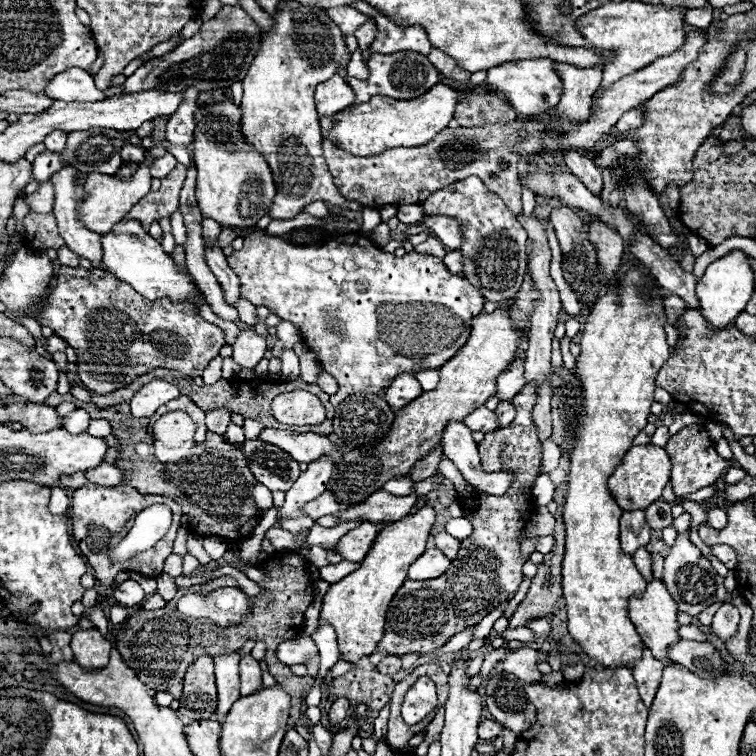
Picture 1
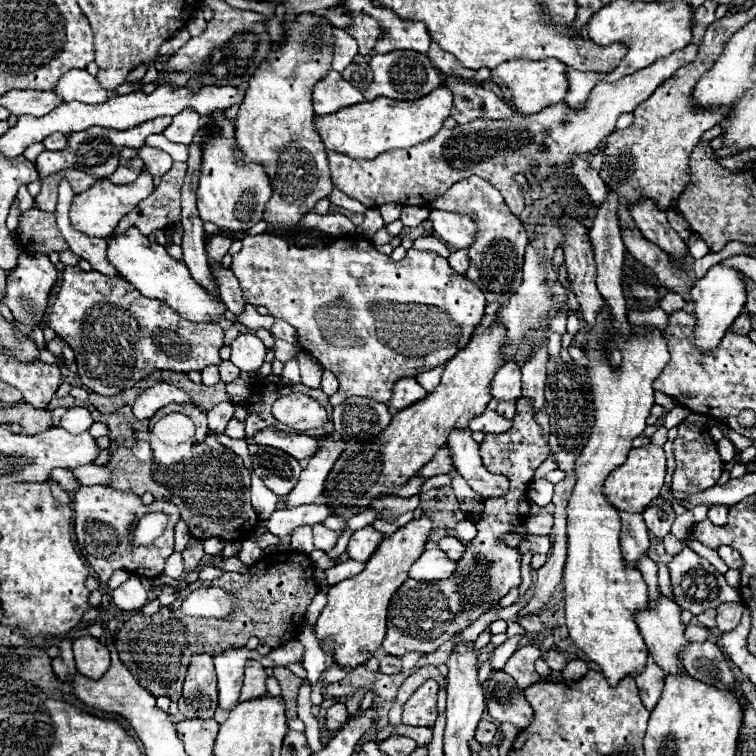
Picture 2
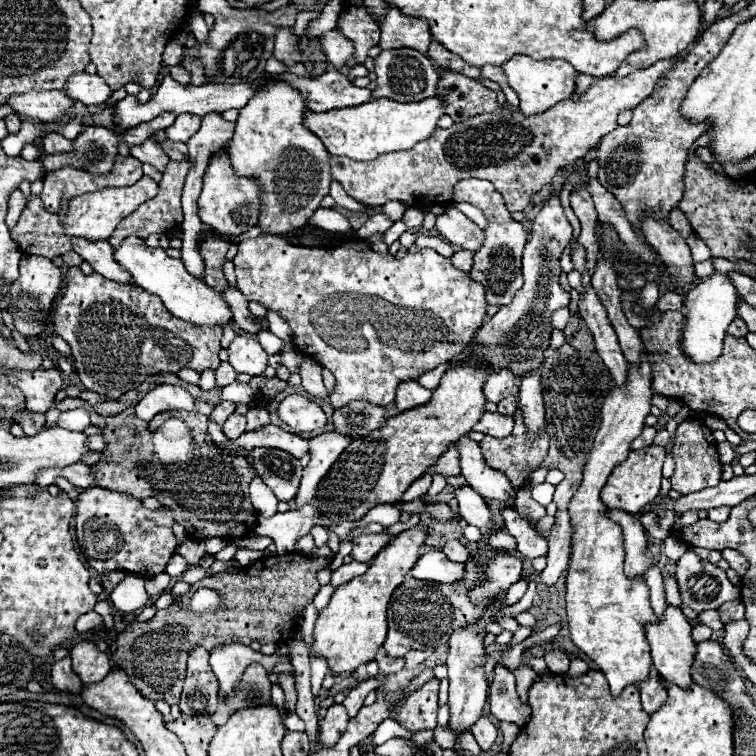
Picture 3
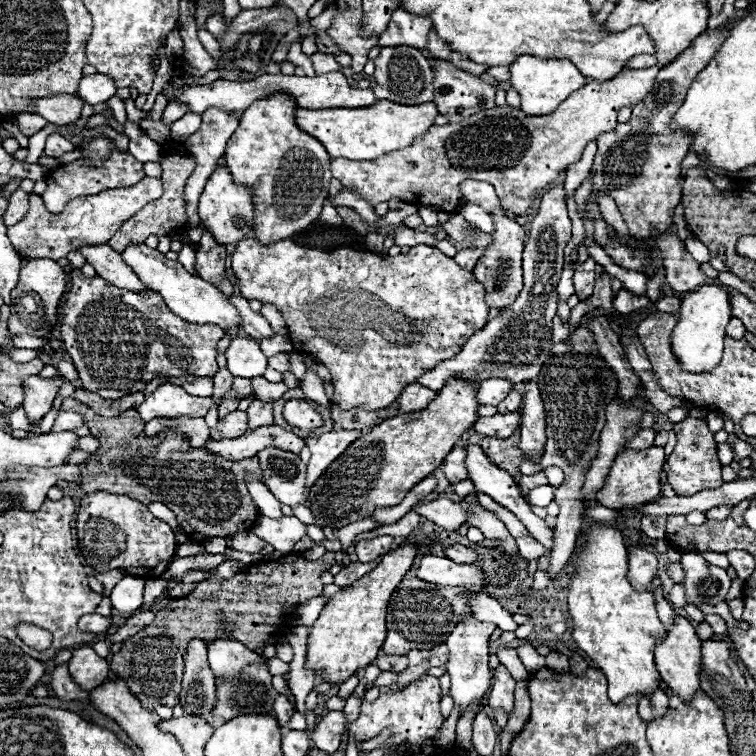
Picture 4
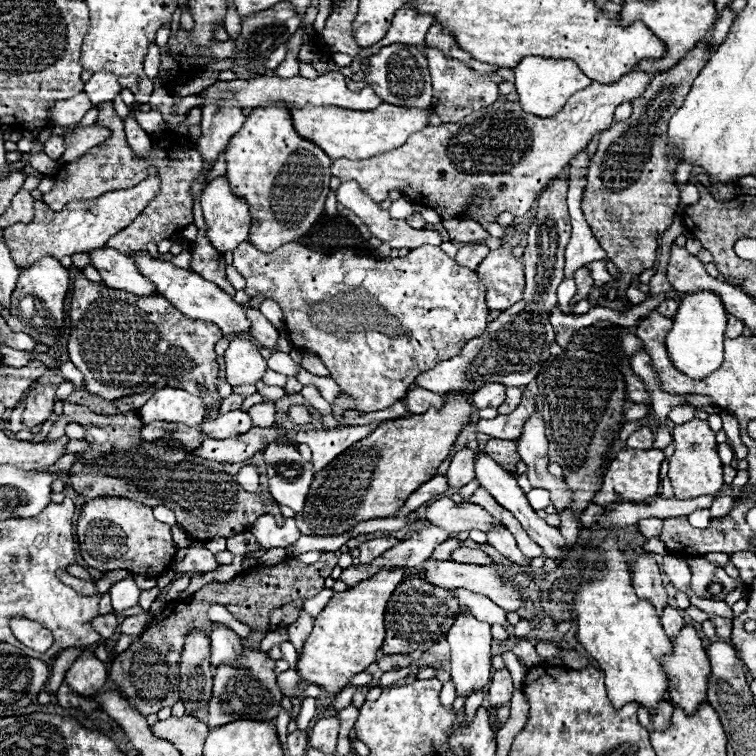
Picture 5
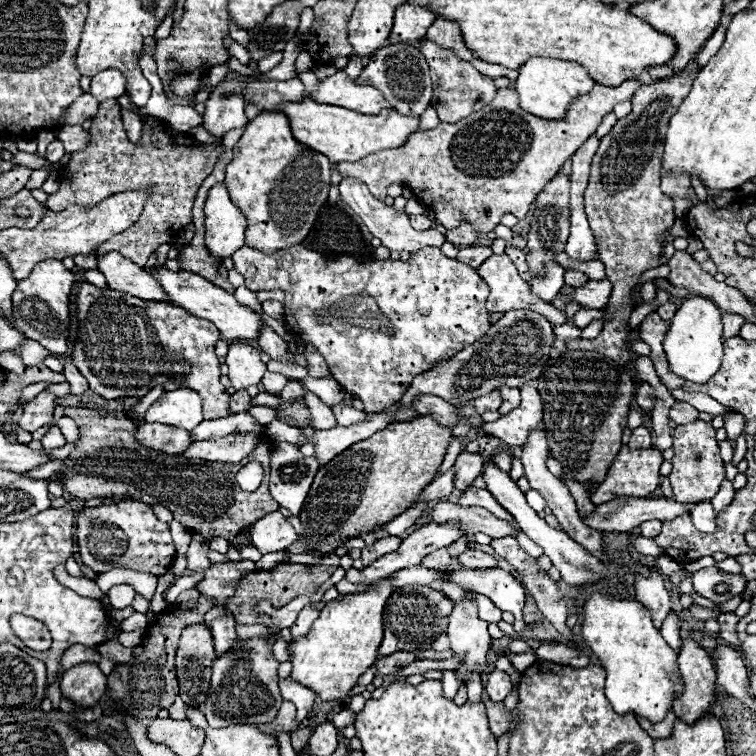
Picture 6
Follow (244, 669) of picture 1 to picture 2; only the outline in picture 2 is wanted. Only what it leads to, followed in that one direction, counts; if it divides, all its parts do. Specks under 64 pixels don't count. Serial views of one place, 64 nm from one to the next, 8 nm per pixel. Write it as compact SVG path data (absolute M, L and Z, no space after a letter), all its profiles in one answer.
M250 660L246 666L246 674L244 674L244 684L242 684L242 692L240 692L240 702L250 700L250 698L260 698L266 696L266 670L262 668L260 662Z

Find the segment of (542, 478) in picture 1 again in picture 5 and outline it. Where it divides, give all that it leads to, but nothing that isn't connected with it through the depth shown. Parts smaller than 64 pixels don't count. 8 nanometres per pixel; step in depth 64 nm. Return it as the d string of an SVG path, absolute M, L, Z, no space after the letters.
M534 488L526 494L526 498L530 500L530 506L534 510L544 510L548 504L550 504L550 494L548 490L542 490L542 488Z

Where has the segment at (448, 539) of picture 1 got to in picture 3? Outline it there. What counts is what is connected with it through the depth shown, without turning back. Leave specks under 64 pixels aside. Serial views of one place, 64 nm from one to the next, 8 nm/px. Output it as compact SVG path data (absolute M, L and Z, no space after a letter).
M450 540L444 544L442 552L452 560L452 562L468 562L470 552L466 550L466 546L462 546L458 540Z

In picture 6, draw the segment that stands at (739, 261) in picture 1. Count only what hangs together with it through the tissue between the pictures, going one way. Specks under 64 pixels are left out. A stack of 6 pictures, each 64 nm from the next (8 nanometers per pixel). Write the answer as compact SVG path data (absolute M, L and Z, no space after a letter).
M690 296L674 314L670 322L670 330L664 338L664 350L668 356L670 370L680 378L688 378L694 384L708 382L718 370L722 362L722 318L718 306L710 298Z

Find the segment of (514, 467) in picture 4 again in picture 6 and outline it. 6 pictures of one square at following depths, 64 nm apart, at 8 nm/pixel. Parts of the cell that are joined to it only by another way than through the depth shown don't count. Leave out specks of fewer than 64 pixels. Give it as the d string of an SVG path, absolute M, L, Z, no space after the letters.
M498 450L498 454L494 456L494 464L502 470L502 472L510 472L510 464L512 464L512 454L508 450Z

